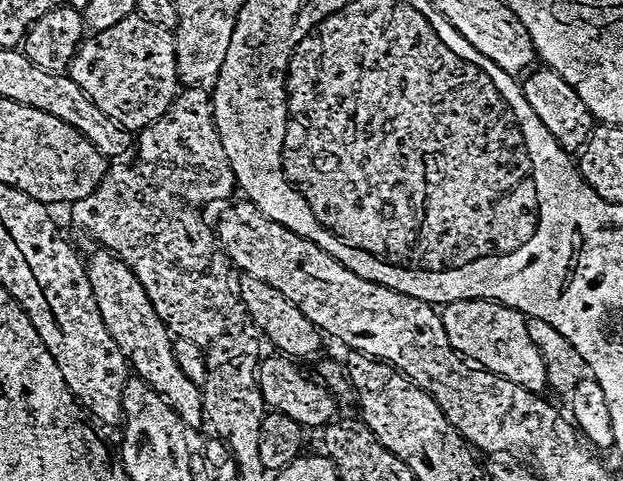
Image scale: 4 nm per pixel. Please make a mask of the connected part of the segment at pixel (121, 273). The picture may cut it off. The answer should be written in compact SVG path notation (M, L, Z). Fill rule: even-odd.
M97 249L87 259L87 270L91 281L91 293L95 297L95 305L103 317L103 325L107 325L107 333L119 345L119 349L135 372L136 378L143 380L155 393L159 393L171 405L171 409L186 428L193 429L203 423L203 391L202 388L189 381L179 369L173 352L174 336L168 327L155 313L155 305L151 305L151 297L147 297L147 289L139 285L139 277L131 273L131 269L112 251Z

